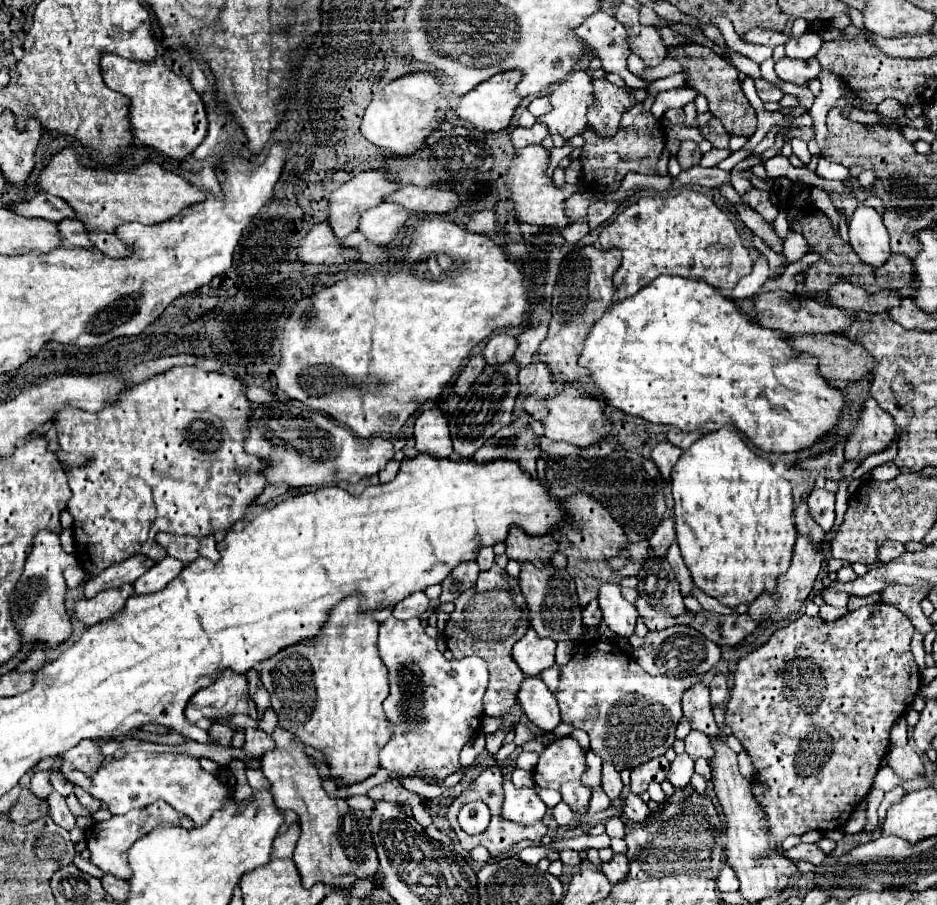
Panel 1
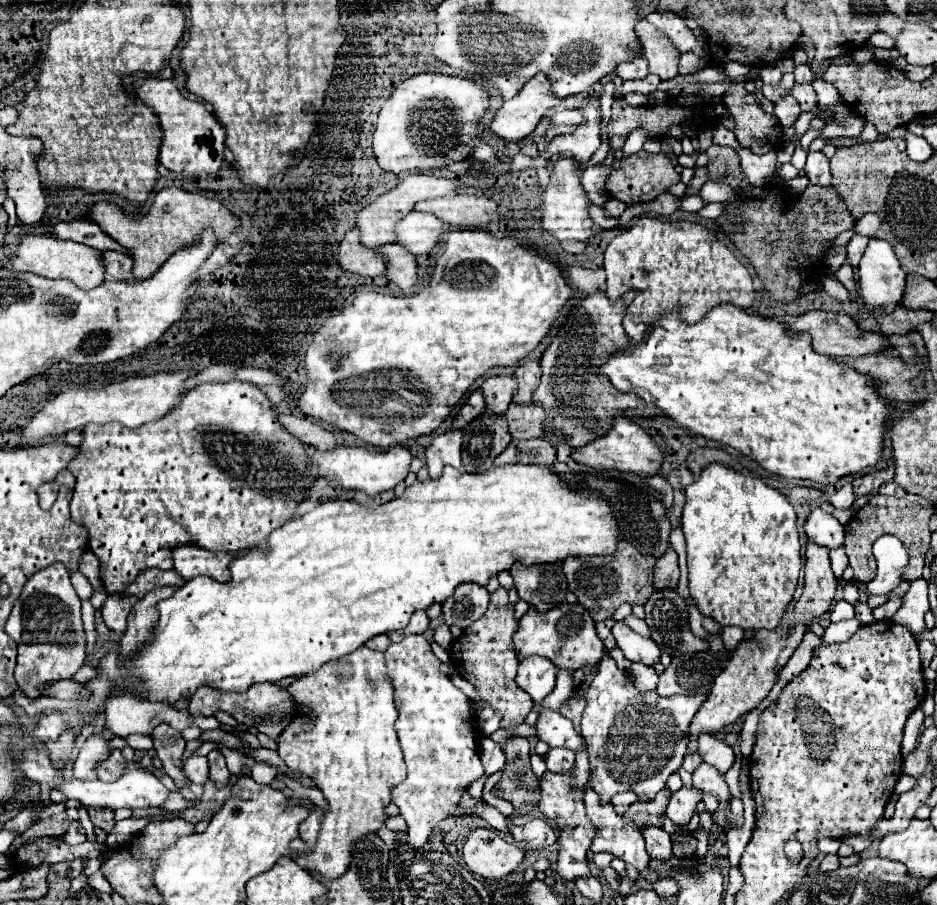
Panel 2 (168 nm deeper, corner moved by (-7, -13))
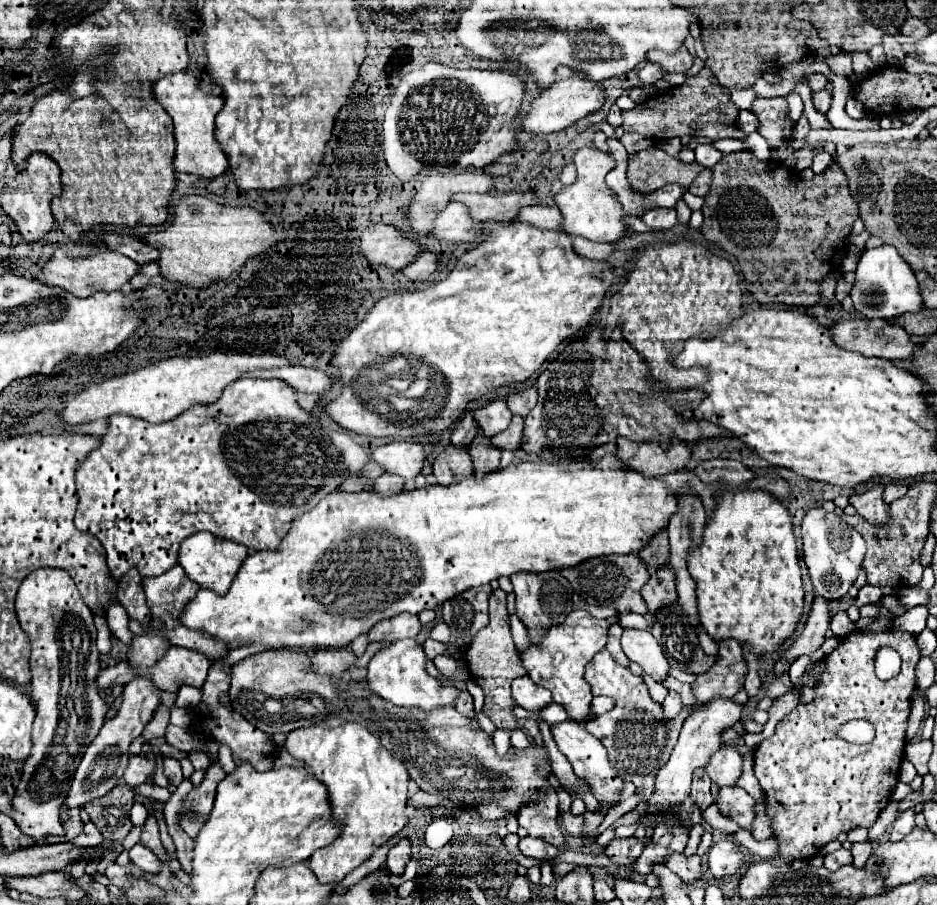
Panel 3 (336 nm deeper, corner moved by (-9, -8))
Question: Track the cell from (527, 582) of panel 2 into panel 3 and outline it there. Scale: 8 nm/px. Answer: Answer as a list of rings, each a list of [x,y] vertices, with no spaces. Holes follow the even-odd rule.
[[[546,571],[546,573],[516,573],[510,577],[514,585],[514,595],[516,595],[516,615],[528,629],[530,643],[540,645],[542,633],[546,633],[554,625],[562,625],[570,611],[574,609],[572,605],[572,587],[570,583],[558,573],[558,571]]]

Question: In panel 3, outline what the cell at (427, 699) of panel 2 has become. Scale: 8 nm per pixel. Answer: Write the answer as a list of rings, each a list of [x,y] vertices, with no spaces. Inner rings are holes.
[[[414,639],[396,641],[388,649],[382,649],[372,657],[368,665],[368,685],[374,693],[400,707],[418,707],[422,711],[432,711],[436,707],[454,705],[460,691],[456,687],[440,685],[434,677],[426,673],[424,665],[426,665],[426,655],[420,643],[416,643]]]

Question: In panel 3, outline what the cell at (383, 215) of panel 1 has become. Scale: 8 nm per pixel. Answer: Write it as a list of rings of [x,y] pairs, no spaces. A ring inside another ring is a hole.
[[[450,203],[442,213],[438,213],[432,235],[438,239],[460,243],[474,241],[482,231],[486,231],[486,227],[470,217],[470,211],[464,203]]]

